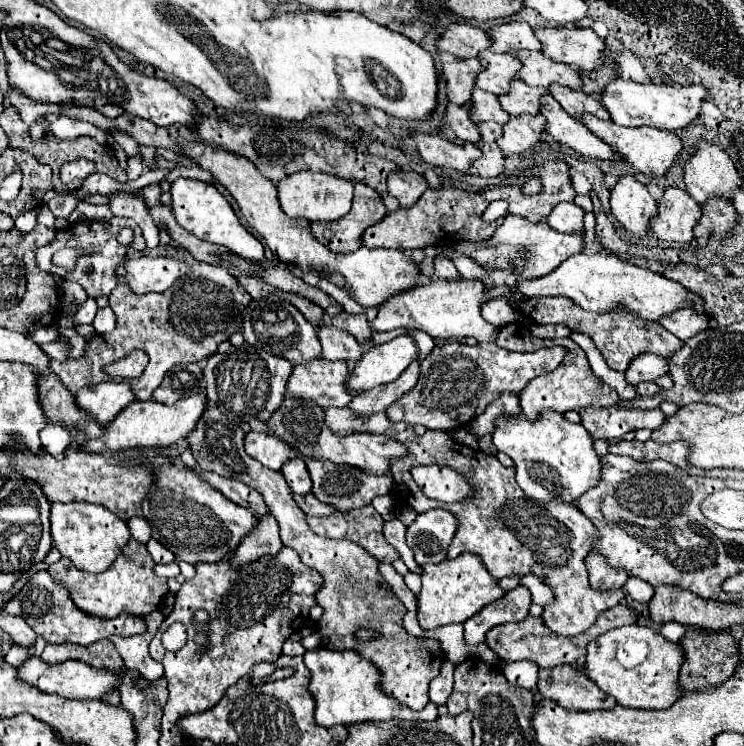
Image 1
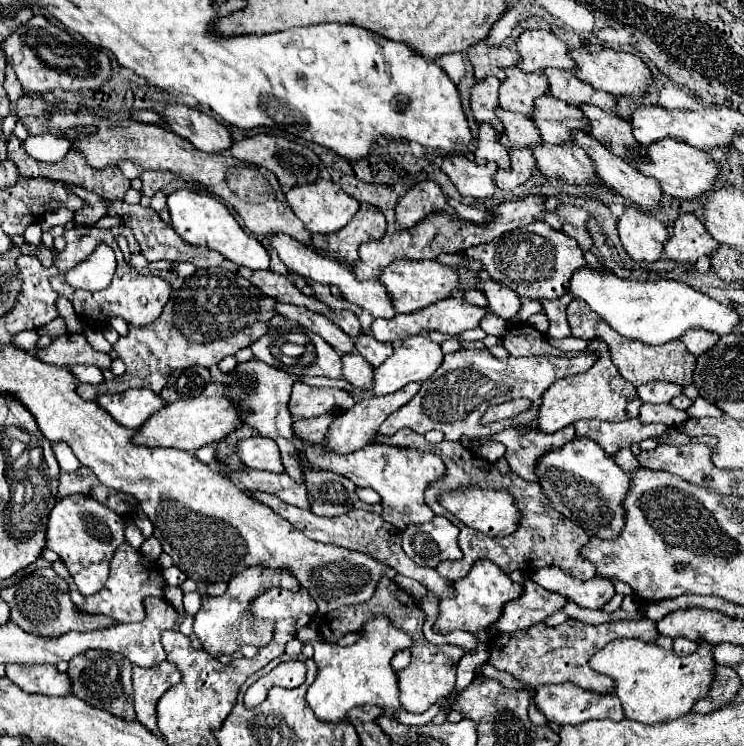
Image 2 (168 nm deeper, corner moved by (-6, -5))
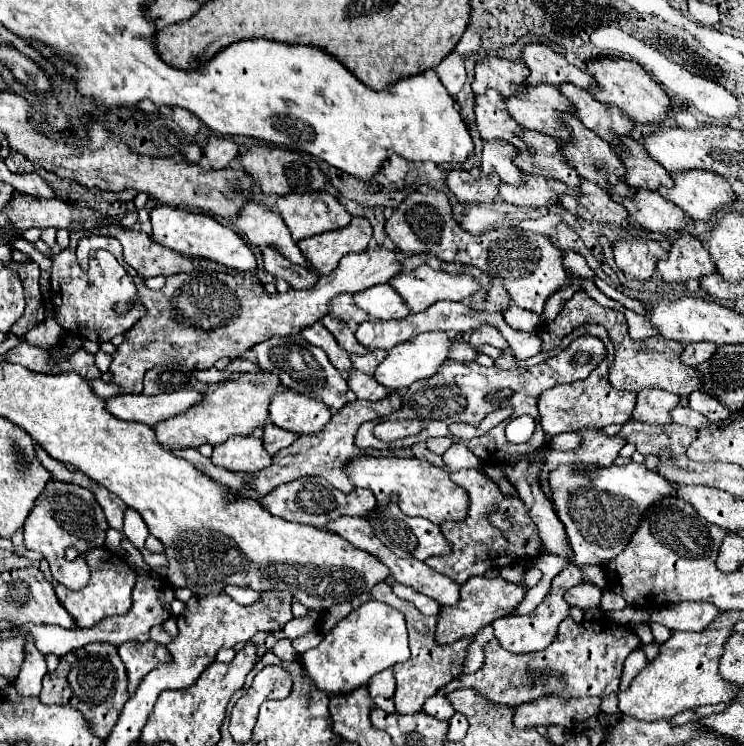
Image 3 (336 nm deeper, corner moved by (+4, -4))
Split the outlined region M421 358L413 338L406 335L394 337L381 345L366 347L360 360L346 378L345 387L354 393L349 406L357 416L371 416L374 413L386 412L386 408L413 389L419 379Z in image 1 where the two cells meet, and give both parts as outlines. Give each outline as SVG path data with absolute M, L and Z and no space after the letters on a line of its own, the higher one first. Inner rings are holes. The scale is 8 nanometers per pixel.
M394 337L381 345L366 347L360 360L346 378L345 387L351 393L361 393L379 385L390 384L419 358L413 338Z
M421 358L413 360L409 368L402 371L402 374L390 384L379 385L377 388L359 394L354 393L349 404L351 412L355 412L357 416L371 416L374 413L386 412L390 404L416 386L421 371L421 360Z

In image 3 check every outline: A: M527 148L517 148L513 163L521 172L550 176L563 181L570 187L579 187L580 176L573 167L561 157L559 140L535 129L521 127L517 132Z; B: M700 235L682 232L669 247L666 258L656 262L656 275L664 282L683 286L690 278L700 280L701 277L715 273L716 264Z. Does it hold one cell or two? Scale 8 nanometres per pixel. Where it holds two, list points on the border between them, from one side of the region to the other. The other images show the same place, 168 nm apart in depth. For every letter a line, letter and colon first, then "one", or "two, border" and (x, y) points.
A: one
B: one

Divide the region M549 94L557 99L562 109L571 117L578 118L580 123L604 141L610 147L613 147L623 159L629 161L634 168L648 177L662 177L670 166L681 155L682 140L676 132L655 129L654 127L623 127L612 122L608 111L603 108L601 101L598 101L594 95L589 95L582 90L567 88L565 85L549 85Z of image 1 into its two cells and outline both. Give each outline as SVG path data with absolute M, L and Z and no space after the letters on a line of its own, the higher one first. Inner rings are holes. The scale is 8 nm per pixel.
M549 85L549 94L557 99L562 109L571 117L578 118L585 114L592 114L602 120L611 120L606 108L594 95L589 95L582 90L567 88L565 85Z
M592 114L578 117L578 121L584 124L598 139L613 147L623 159L634 165L636 170L648 175L648 177L662 177L681 155L683 144L676 132L647 126L623 127L616 125L612 120L602 120Z

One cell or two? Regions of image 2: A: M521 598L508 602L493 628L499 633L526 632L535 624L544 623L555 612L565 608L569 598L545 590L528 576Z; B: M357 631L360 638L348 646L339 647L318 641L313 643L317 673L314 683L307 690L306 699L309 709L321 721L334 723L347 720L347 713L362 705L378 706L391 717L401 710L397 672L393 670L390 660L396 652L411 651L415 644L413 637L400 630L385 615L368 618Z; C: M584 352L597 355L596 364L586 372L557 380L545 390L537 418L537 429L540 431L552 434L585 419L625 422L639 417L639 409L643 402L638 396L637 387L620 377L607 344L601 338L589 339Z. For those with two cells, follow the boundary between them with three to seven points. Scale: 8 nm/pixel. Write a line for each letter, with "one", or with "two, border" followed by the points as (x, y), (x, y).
A: one
B: one
C: one

